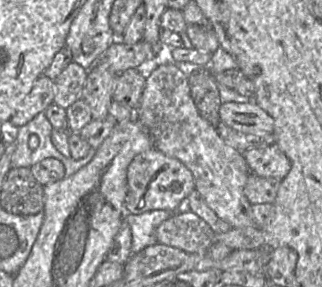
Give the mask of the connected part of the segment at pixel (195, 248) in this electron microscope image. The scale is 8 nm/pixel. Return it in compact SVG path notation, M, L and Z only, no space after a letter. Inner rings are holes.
M177 211L156 229L160 244L188 253L206 252L214 242L215 233L198 215L190 211Z

